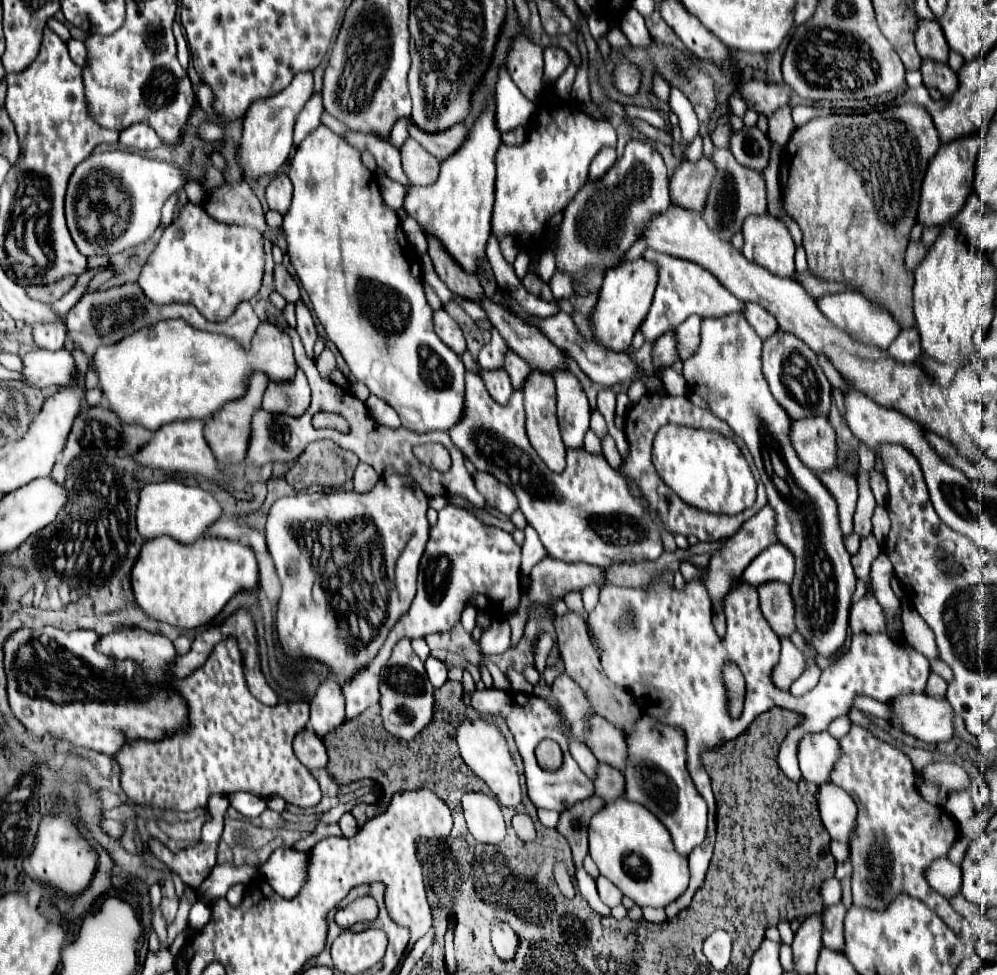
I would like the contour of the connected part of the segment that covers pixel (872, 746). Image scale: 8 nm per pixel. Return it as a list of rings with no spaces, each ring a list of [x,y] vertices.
[[[853,726],[849,734],[839,740],[839,748],[841,756],[831,770],[831,782],[847,790],[857,804],[857,828],[849,838],[853,904],[881,912],[903,892],[925,902],[951,930],[955,930],[955,934],[963,936],[967,946],[975,948],[979,938],[975,926],[957,914],[953,907],[943,909],[943,898],[925,892],[927,884],[921,874],[935,858],[947,856],[953,842],[959,838],[955,820],[943,812],[943,808],[937,808],[919,796],[913,784],[911,760],[897,748],[877,740],[859,726]]]

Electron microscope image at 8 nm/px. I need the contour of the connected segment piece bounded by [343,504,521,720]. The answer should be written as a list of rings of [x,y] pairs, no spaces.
[[[451,504],[447,508],[443,508],[443,510],[439,510],[439,520],[429,530],[429,542],[427,542],[425,554],[421,558],[417,591],[411,608],[393,626],[393,630],[389,632],[389,636],[385,640],[385,646],[381,648],[379,656],[371,662],[371,666],[367,666],[365,670],[357,672],[357,676],[343,688],[345,720],[357,718],[363,710],[367,710],[369,706],[373,706],[373,704],[377,704],[381,700],[381,694],[379,694],[379,672],[387,664],[393,646],[401,638],[413,640],[414,638],[425,638],[427,634],[435,634],[435,632],[447,632],[447,630],[451,630],[459,622],[461,614],[467,605],[477,606],[478,609],[489,608],[491,604],[499,604],[499,614],[507,616],[513,610],[513,606],[519,604],[519,598],[521,598],[520,563],[521,546],[513,542],[511,534],[507,534],[507,532],[503,532],[499,528],[493,528],[493,526],[485,526],[471,512],[455,508]]]

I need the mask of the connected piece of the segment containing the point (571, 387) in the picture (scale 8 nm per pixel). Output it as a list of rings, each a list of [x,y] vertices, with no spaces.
[[[556,370],[556,408],[563,444],[567,448],[583,448],[585,432],[589,430],[589,402],[579,380],[570,370]]]

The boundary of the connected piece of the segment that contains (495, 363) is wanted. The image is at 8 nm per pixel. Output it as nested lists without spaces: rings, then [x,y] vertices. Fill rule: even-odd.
[[[493,328],[491,330],[491,340],[483,346],[479,352],[479,366],[483,370],[501,370],[503,368],[503,358],[507,354],[507,344],[499,336],[499,332]]]

